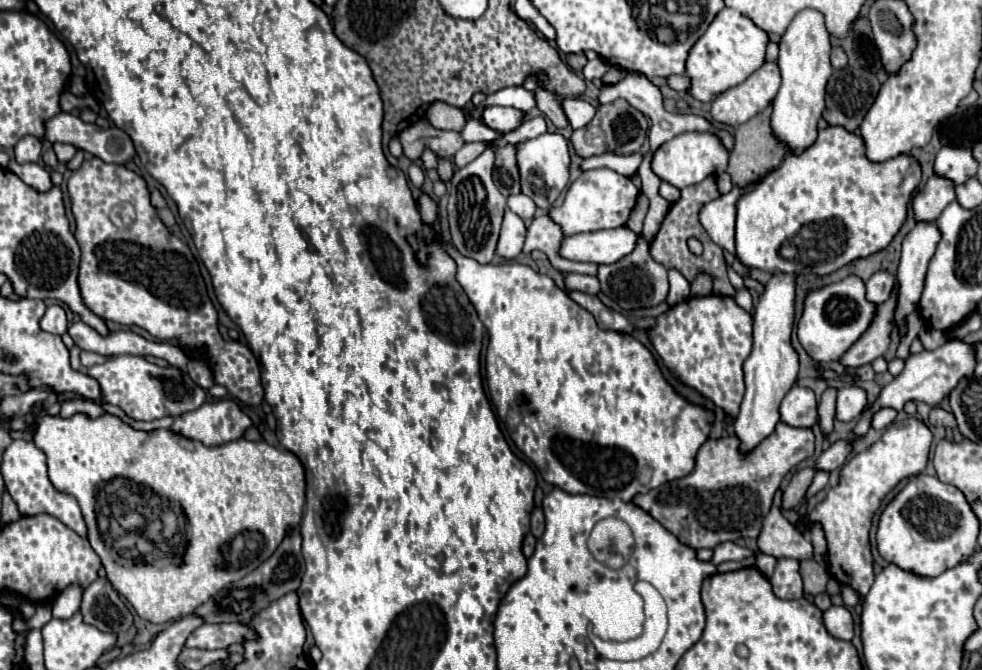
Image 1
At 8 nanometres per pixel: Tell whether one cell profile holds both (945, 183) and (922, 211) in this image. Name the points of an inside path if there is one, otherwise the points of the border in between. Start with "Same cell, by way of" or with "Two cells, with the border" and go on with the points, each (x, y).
Same cell, by way of (936, 205)

